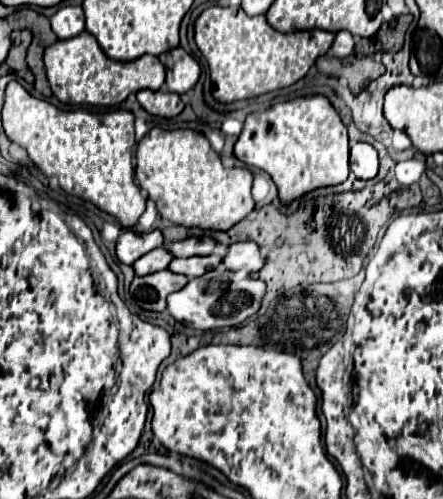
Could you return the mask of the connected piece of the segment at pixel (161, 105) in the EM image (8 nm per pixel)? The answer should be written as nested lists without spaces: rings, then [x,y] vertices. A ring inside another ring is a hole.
[[[141,90],[137,92],[137,100],[145,112],[161,118],[173,118],[183,110],[183,102],[179,94],[167,90]]]

